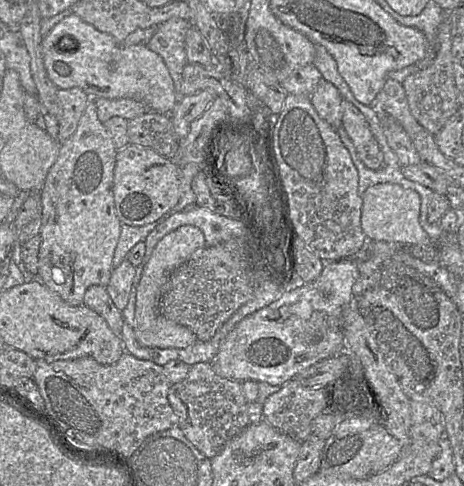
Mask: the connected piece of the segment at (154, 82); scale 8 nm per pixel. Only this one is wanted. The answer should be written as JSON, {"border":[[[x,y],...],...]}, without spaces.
{"border":[[[71,13],[58,22],[42,37],[43,62],[50,80],[58,89],[80,88],[89,98],[129,98],[141,102],[148,110],[171,114],[177,105],[173,80],[163,59],[144,45],[123,46],[108,33],[100,32],[92,25]]]}

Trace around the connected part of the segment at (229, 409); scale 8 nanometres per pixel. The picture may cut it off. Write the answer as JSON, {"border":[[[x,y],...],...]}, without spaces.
{"border":[[[211,362],[192,365],[184,380],[170,386],[168,401],[178,416],[178,426],[185,437],[210,459],[250,424],[249,402],[243,394],[242,382],[218,375]]]}

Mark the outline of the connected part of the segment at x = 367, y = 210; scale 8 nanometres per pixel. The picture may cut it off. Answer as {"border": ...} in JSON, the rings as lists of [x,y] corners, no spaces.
{"border":[[[378,183],[366,189],[362,195],[361,228],[367,239],[372,241],[432,246],[436,249],[438,245],[420,224],[420,195],[394,183]]]}

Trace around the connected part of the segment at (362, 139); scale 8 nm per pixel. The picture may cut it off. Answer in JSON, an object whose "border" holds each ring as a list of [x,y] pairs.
{"border":[[[342,98],[342,126],[350,137],[363,164],[378,170],[383,165],[383,153],[372,134],[363,114],[349,101]]]}

